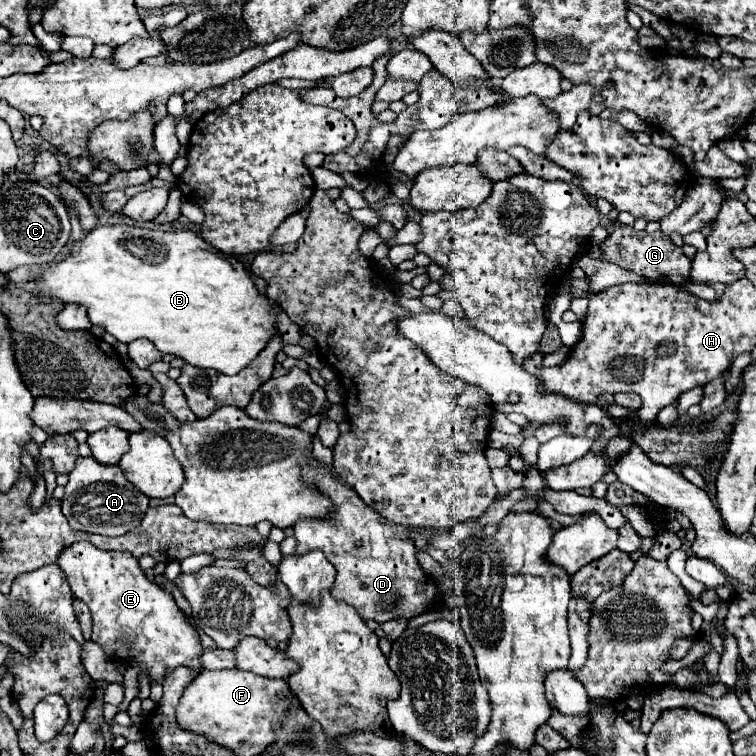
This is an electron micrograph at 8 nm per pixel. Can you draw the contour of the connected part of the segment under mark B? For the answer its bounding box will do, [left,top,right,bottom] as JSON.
[34,224,278,376]

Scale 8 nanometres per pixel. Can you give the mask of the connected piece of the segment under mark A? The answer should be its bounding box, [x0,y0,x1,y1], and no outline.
[60,456,148,536]

